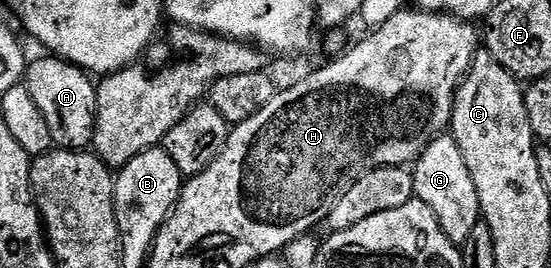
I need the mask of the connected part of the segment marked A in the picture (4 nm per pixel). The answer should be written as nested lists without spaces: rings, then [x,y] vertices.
[[[42,55],[39,61],[31,60],[26,67],[24,84],[28,95],[32,95],[36,107],[40,107],[40,112],[44,114],[44,119],[48,123],[48,131],[52,131],[52,139],[55,146],[60,149],[76,149],[86,151],[93,146],[94,128],[96,127],[96,115],[98,114],[98,86],[95,78],[78,65],[66,61],[63,57],[53,55]]]

